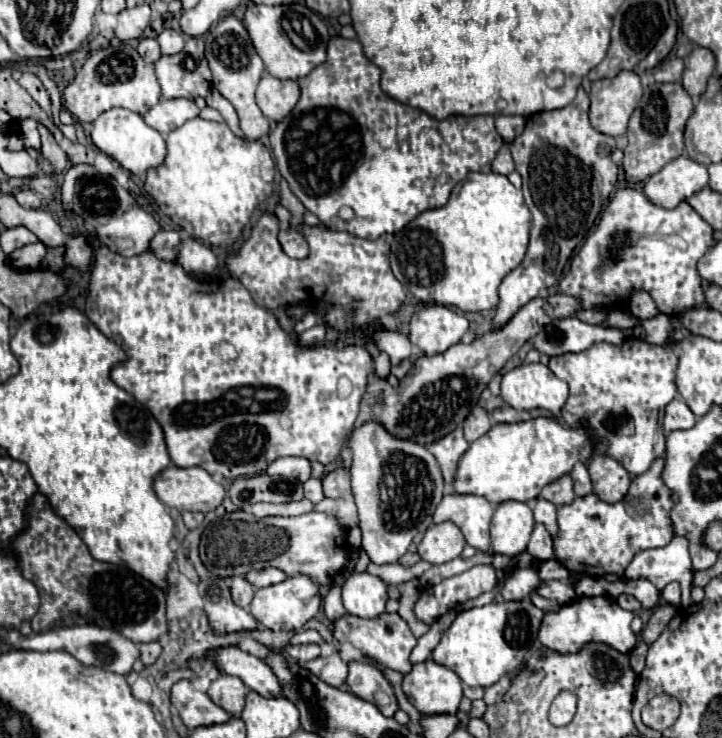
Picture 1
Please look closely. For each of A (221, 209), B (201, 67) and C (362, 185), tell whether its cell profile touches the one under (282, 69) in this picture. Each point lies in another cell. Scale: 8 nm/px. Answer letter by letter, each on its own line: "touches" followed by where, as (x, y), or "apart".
A: apart
B: apart
C: touches (313, 69)

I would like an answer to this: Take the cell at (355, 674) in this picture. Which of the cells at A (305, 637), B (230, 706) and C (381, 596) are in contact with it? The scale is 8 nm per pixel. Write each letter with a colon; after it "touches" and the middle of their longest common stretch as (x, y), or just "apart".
A: apart
B: apart
C: apart

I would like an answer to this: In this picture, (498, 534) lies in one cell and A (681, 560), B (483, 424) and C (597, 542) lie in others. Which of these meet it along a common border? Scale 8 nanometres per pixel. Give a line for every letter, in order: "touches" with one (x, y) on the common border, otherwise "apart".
A: apart
B: apart
C: apart

